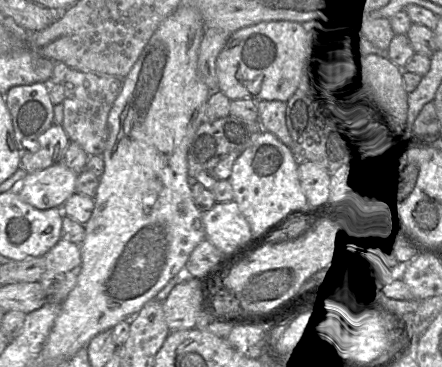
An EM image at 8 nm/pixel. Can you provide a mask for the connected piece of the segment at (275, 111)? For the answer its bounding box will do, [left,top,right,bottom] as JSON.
[256,101,293,149]

